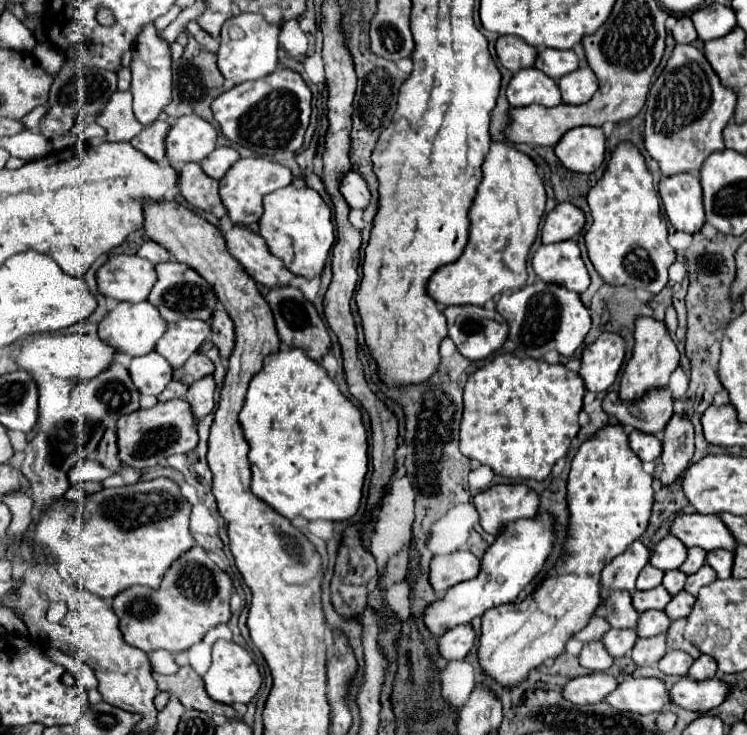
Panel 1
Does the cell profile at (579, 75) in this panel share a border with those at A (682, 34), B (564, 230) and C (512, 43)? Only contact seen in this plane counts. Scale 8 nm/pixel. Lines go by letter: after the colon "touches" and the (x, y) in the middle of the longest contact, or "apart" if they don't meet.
A: apart
B: apart
C: apart

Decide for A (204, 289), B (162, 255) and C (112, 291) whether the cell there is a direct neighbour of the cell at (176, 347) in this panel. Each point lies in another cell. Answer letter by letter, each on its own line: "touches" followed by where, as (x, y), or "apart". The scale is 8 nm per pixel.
A: touches (188, 318)
B: apart
C: apart

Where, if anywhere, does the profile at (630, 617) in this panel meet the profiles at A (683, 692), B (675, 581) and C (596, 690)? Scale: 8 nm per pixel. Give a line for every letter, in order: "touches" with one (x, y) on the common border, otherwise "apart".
A: apart
B: apart
C: apart

